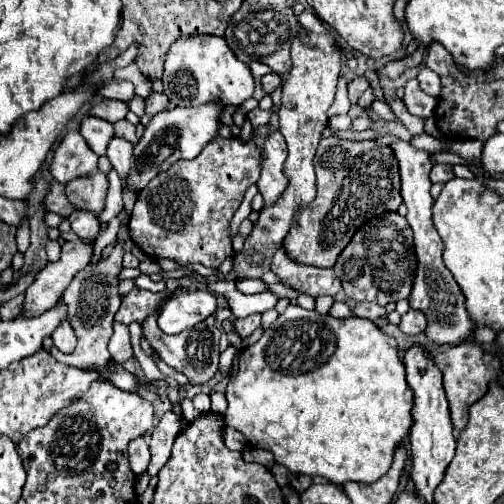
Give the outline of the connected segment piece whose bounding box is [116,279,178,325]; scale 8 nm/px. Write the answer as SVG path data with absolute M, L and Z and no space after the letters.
M178 279L166 281L166 291L164 293L152 293L144 289L134 289L132 295L126 295L122 299L122 305L116 313L116 321L130 325L132 321L142 323L150 313L154 313L164 297L168 297L174 289L178 287Z

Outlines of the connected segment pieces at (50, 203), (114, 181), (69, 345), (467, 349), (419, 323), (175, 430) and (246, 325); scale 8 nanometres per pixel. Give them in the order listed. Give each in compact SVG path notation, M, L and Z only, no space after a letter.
M52 183L50 185L50 193L46 195L46 207L48 207L48 211L54 211L54 213L58 213L58 215L62 215L62 217L68 217L76 207L66 199L66 195L64 195L64 185L60 185L60 183Z
M115 169L107 175L109 181L108 193L106 196L105 208L98 216L102 223L107 223L115 218L124 208L122 198L122 182Z
M67 321L56 329L56 333L52 333L52 339L54 339L54 345L64 353L72 353L76 349L76 333L72 331Z
M460 343L460 345L450 347L448 351L434 355L434 363L440 367L444 375L444 389L450 403L452 425L454 425L454 431L460 433L468 423L468 407L476 403L478 399L482 399L488 391L488 379L486 379L488 355L476 343Z
M410 309L408 313L402 315L402 321L400 321L400 331L404 331L406 335L416 335L416 333L424 333L426 327L428 327L428 319L422 311L416 311L416 309Z
M166 411L150 437L150 453L152 453L152 459L148 465L150 477L156 477L156 473L170 459L170 449L172 449L176 435L180 433L180 429L182 429L180 419L172 411Z
M254 313L254 315L250 315L250 317L236 319L234 327L236 327L236 331L238 331L242 337L248 337L254 329L260 327L260 321L262 321L262 315L260 315L260 313Z

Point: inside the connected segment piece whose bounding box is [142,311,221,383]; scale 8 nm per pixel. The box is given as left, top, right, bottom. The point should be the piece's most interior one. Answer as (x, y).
(198, 361)

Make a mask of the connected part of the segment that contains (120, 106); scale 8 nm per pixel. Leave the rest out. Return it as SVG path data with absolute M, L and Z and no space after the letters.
M104 99L104 101L98 101L98 103L90 109L90 113L92 113L94 117L106 119L106 121L110 121L110 123L116 123L116 121L124 119L128 111L130 111L130 109L128 109L128 103L116 101L116 99Z

